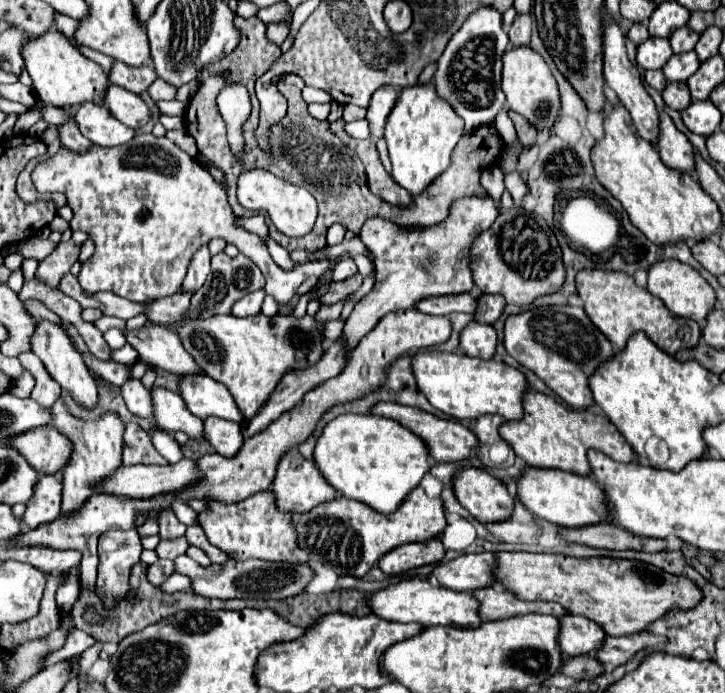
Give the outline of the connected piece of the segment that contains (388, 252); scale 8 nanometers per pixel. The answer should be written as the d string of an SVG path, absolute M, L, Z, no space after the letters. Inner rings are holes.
M472 196L456 200L456 204L452 204L452 216L448 216L444 224L430 226L420 232L404 232L402 226L388 220L366 220L359 237L376 254L376 282L370 294L356 304L354 312L346 320L342 336L348 342L348 350L352 350L360 338L368 334L388 312L414 308L416 302L428 296L470 292L474 288L470 248L474 238L494 224L496 216L498 208L490 196L488 200Z

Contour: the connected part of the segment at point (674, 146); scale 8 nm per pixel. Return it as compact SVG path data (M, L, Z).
M660 114L660 138L658 138L658 152L662 162L678 172L694 174L694 148L688 138L676 130L672 118L668 114Z

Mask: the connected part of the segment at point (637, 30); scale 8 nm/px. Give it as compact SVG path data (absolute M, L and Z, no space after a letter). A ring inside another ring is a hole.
M632 24L632 28L628 30L628 38L638 46L638 44L642 44L644 40L648 40L650 38L650 34L648 34L648 28L646 28L646 24Z

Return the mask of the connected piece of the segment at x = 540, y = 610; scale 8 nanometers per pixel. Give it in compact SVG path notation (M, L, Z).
M500 586L482 588L480 592L474 592L474 596L480 600L482 620L488 622L522 616L522 614L550 614L556 618L568 616L568 612L556 602L524 602Z

